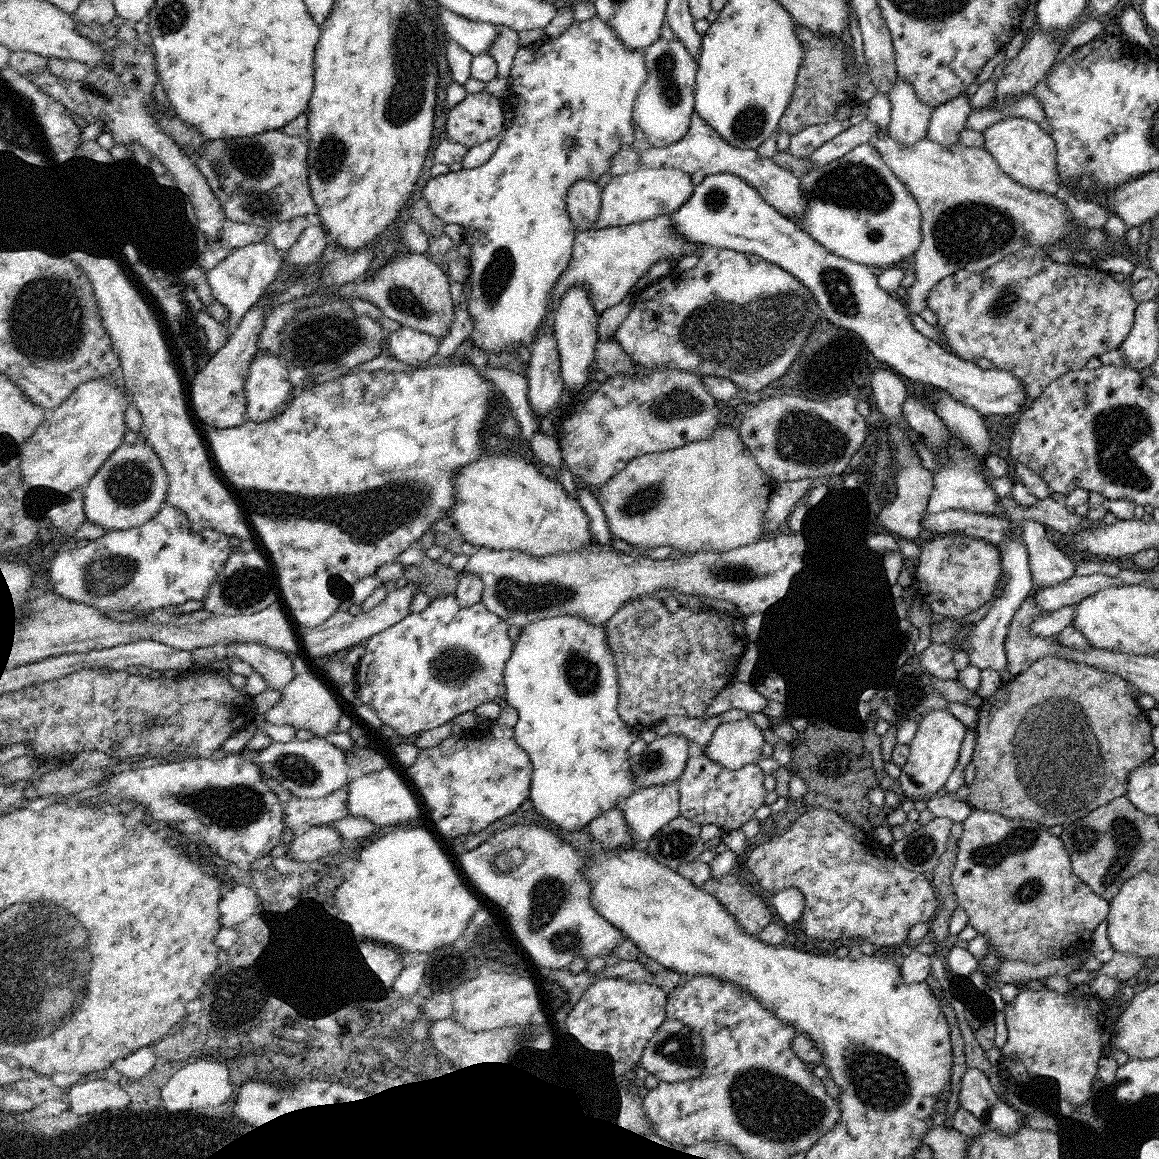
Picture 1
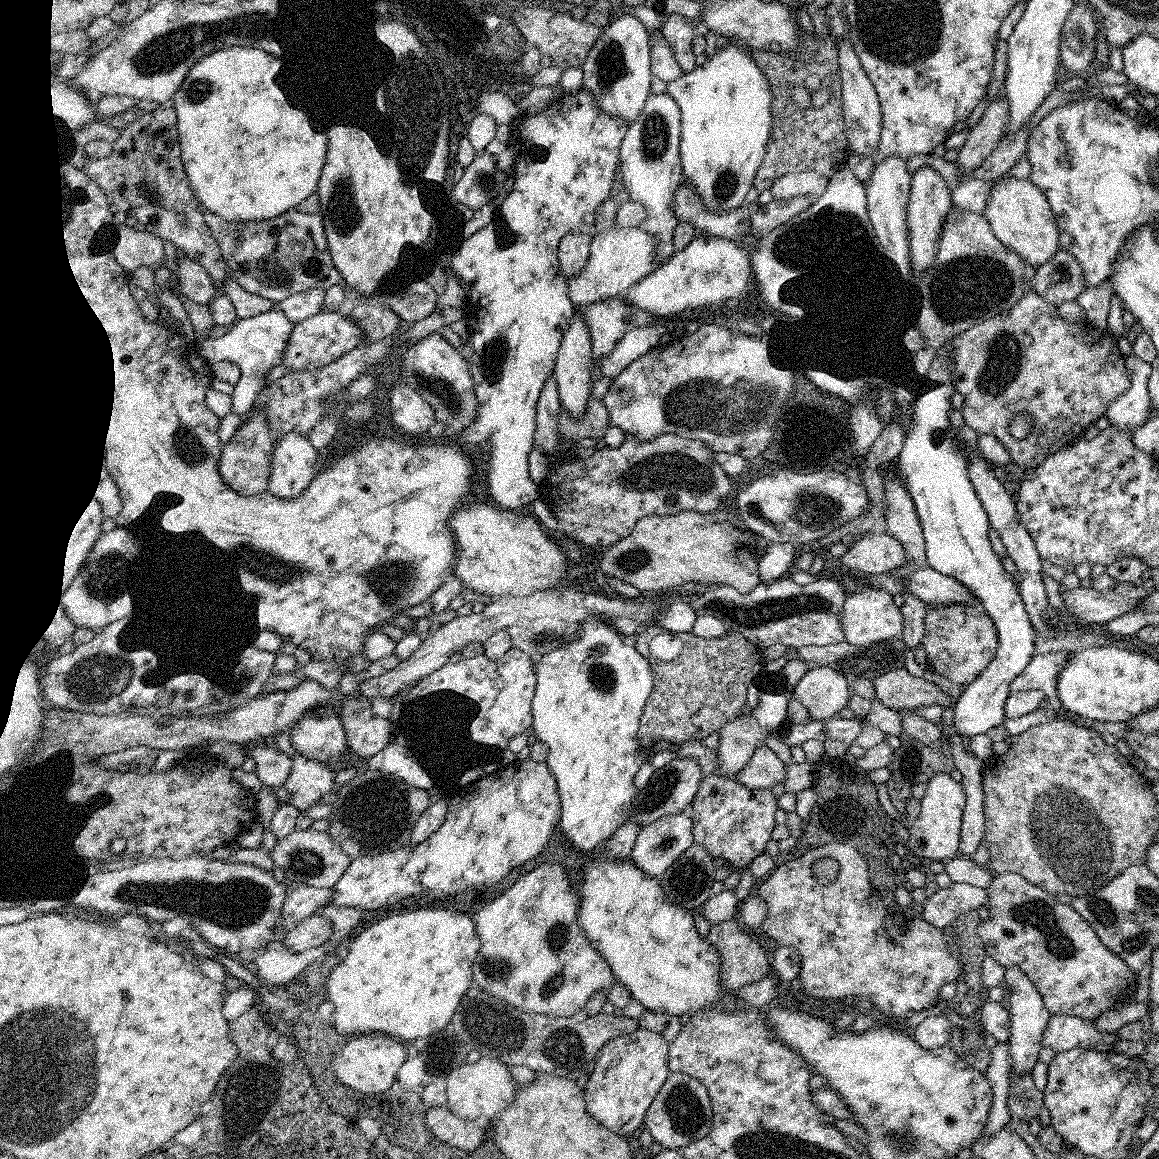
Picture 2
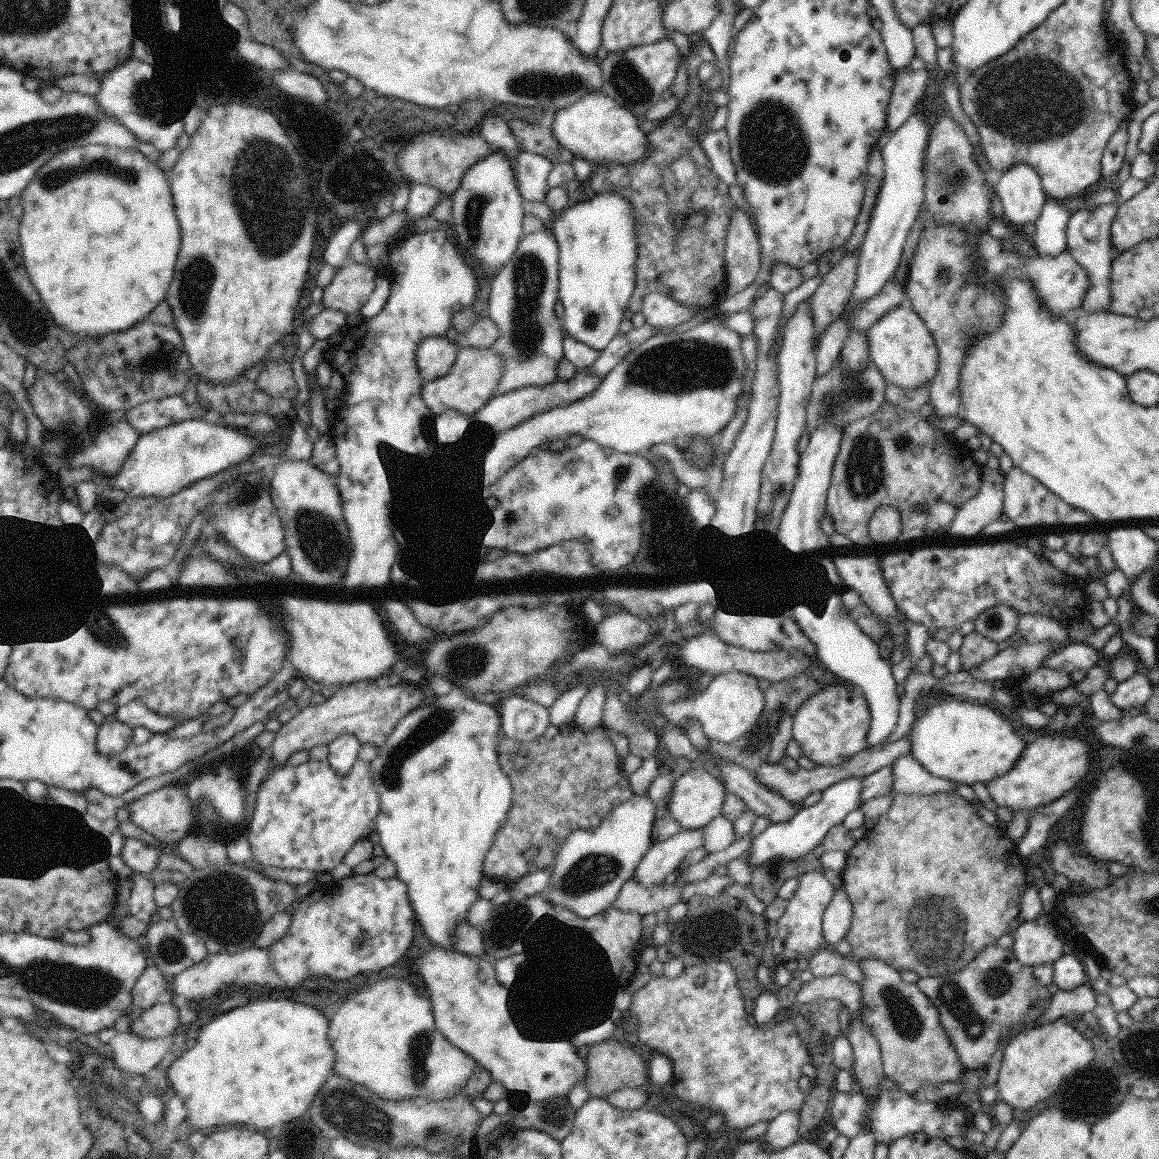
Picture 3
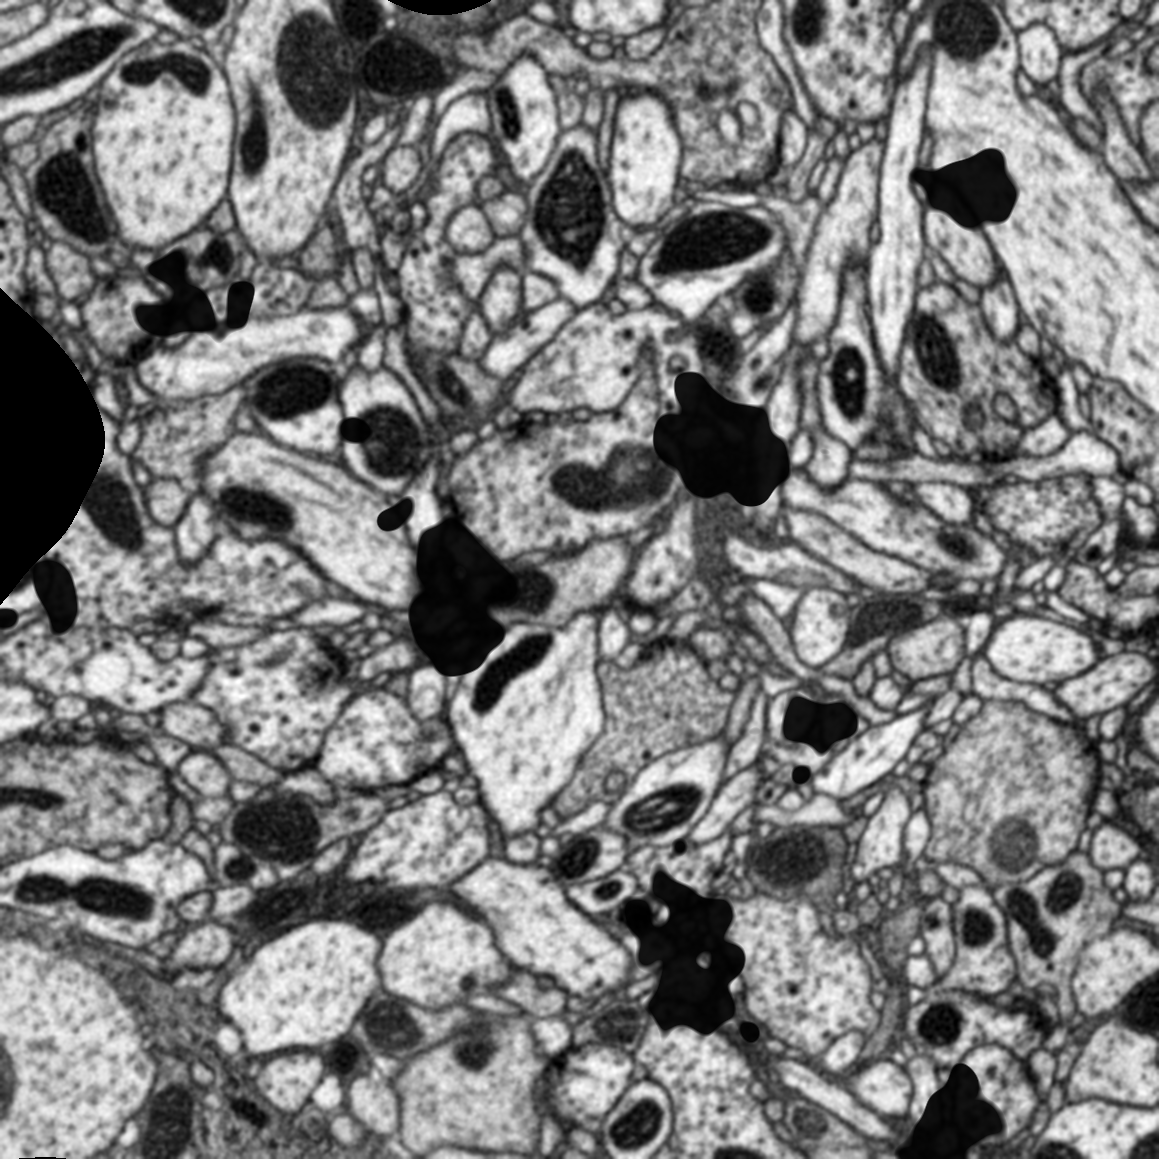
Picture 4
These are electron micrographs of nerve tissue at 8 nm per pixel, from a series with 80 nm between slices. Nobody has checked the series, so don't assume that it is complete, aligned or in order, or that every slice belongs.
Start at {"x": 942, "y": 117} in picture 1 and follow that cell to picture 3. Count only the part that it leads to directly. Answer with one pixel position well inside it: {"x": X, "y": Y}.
{"x": 798, "y": 358}

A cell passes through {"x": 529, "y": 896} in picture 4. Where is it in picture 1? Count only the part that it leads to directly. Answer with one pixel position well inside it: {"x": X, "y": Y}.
{"x": 885, "y": 1041}

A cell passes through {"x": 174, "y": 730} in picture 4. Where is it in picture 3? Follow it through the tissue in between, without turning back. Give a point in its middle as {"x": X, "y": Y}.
{"x": 168, "y": 814}

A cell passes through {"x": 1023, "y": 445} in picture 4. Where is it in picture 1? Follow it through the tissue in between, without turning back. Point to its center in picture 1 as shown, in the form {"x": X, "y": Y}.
{"x": 1145, "y": 341}

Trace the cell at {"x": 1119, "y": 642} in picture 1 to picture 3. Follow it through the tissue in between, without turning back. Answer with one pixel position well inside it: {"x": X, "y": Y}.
{"x": 964, "y": 743}

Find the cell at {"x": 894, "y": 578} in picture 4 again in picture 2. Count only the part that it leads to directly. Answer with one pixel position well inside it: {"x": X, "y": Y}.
{"x": 876, "y": 554}

